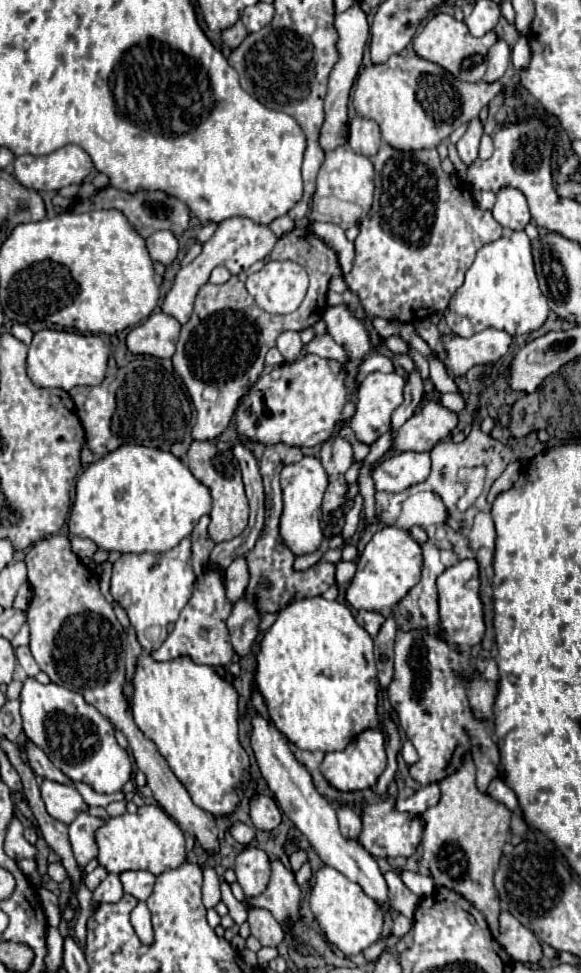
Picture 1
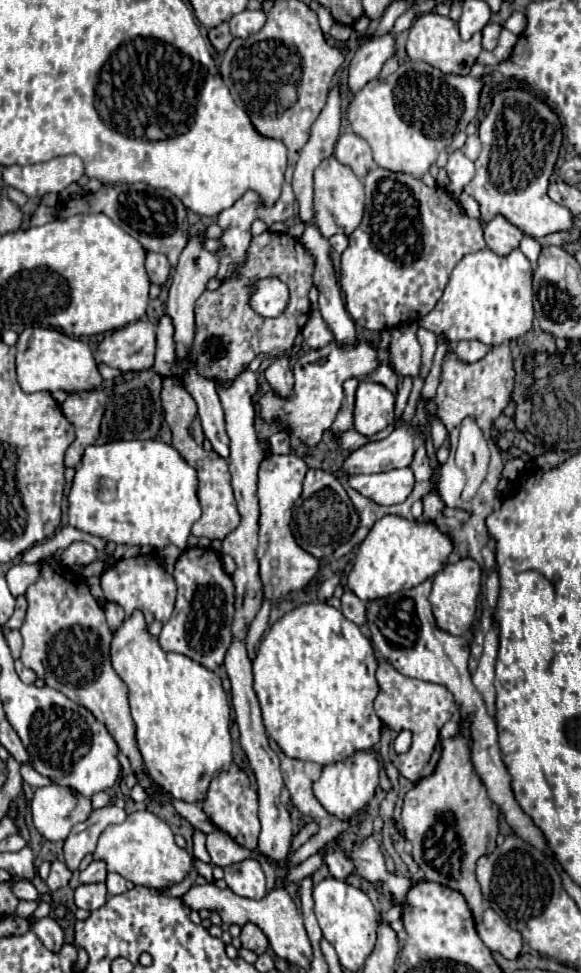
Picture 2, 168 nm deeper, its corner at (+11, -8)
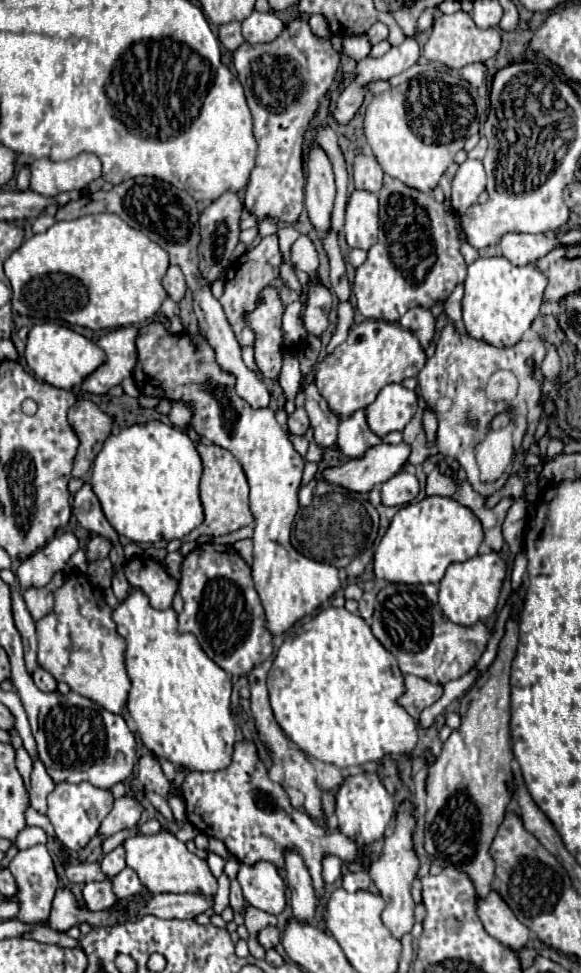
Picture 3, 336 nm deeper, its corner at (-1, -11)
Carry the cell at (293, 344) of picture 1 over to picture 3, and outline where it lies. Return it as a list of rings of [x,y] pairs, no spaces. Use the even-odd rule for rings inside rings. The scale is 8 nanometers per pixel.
[[[308,383],[304,387],[306,393],[306,403],[304,411],[308,413],[310,419],[310,429],[314,431],[314,441],[322,447],[332,447],[336,443],[338,435],[338,417],[328,409],[326,401],[320,397],[316,385]]]

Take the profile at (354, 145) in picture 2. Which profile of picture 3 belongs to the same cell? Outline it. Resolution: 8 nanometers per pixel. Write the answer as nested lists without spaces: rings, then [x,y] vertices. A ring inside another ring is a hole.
[[[358,153],[354,157],[352,169],[354,169],[354,183],[358,189],[366,189],[372,193],[380,191],[384,171],[372,153]]]

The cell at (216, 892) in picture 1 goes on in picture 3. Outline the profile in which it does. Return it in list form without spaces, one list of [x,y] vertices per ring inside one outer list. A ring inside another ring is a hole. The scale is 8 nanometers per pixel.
[[[208,853],[208,867],[210,867],[210,871],[212,871],[212,875],[218,879],[220,875],[222,875],[222,869],[224,869],[224,859],[222,857],[218,857],[218,855],[214,855],[214,853]]]

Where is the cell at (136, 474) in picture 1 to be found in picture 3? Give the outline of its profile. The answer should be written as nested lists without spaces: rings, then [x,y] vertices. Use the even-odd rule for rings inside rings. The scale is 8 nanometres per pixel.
[[[154,421],[148,425],[132,425],[122,429],[118,435],[110,435],[94,459],[90,483],[92,491],[96,491],[96,497],[100,499],[108,523],[118,531],[118,535],[134,543],[156,543],[160,539],[182,539],[204,521],[204,509],[198,493],[200,477],[202,461],[192,439],[172,425]]]

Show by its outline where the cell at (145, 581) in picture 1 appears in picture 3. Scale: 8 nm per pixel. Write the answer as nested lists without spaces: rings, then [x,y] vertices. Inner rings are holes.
[[[134,557],[124,565],[128,583],[148,595],[154,609],[170,609],[178,591],[178,581],[150,557]]]

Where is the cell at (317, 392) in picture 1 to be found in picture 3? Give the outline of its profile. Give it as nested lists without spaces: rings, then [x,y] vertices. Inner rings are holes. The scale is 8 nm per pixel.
[[[364,321],[350,329],[348,339],[340,347],[316,363],[314,383],[326,399],[330,411],[336,411],[338,419],[346,419],[354,411],[368,407],[384,385],[402,383],[406,377],[416,377],[424,363],[426,353],[414,333],[404,331],[398,323]]]

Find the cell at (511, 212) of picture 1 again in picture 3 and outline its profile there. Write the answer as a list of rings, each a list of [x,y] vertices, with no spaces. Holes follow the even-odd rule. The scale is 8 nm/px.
[[[508,233],[500,241],[500,251],[502,255],[512,263],[512,265],[526,265],[534,263],[540,257],[544,257],[548,251],[556,249],[560,241],[550,235],[530,235],[530,233]]]

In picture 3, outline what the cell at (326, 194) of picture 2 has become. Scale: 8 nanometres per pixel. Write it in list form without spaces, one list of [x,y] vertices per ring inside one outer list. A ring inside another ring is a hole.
[[[356,189],[346,203],[346,241],[350,247],[370,249],[378,235],[378,197],[370,191]]]

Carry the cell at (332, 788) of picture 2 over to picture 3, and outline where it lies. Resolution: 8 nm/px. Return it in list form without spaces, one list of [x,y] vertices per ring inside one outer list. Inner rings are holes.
[[[360,771],[356,775],[348,775],[340,789],[336,791],[336,819],[338,829],[356,839],[358,845],[370,845],[384,835],[386,825],[392,821],[394,815],[394,799],[384,789],[378,773],[374,771]]]

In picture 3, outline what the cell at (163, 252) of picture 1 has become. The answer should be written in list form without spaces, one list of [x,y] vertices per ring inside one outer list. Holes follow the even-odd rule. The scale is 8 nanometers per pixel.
[[[170,265],[164,279],[162,279],[162,285],[168,291],[168,295],[178,303],[184,297],[184,291],[186,291],[186,281],[184,281],[184,275],[182,275],[180,267]]]

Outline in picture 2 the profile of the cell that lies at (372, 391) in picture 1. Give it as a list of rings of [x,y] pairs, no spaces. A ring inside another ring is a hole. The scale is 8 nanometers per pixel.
[[[360,380],[356,392],[354,428],[364,436],[374,436],[394,422],[396,396],[382,384]]]

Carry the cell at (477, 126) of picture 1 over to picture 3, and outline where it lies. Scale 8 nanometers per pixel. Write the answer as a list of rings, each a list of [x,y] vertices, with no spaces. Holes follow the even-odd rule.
[[[466,159],[454,179],[452,179],[452,209],[462,215],[470,205],[476,203],[478,195],[484,191],[486,173],[482,161]]]

